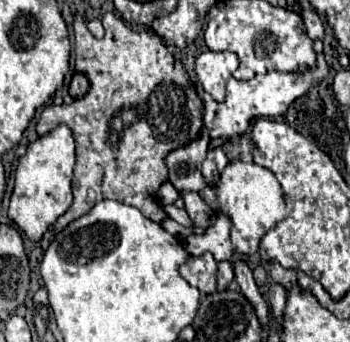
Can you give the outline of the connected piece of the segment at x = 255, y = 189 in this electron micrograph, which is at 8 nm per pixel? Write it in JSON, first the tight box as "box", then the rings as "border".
{"box":[200,160,288,256],"border":[[[244,160],[230,162],[220,176],[220,186],[214,188],[206,186],[200,192],[200,196],[208,202],[210,208],[226,210],[226,214],[232,220],[232,230],[230,230],[232,246],[236,252],[246,256],[256,254],[262,236],[268,230],[272,230],[278,222],[282,222],[282,218],[286,218],[288,214],[280,182],[268,168],[258,166],[254,162],[244,162]]]}

